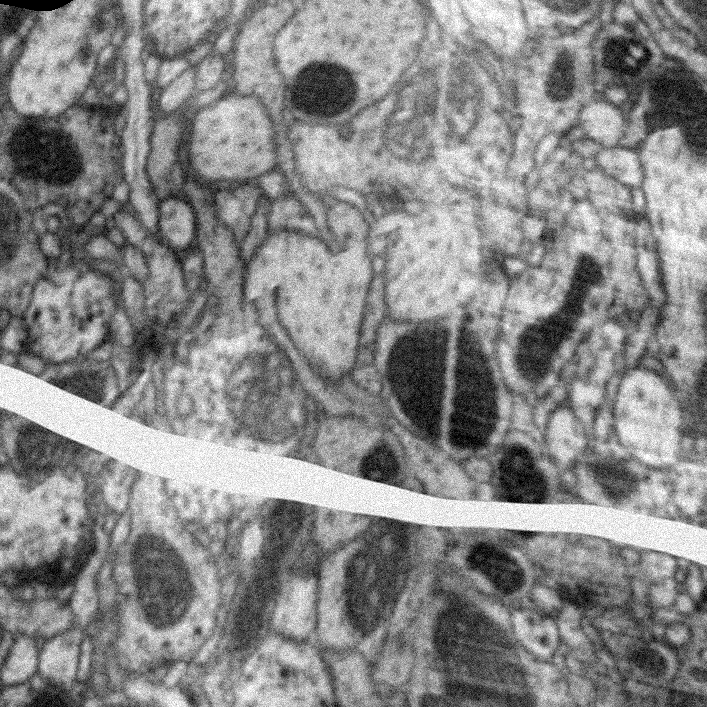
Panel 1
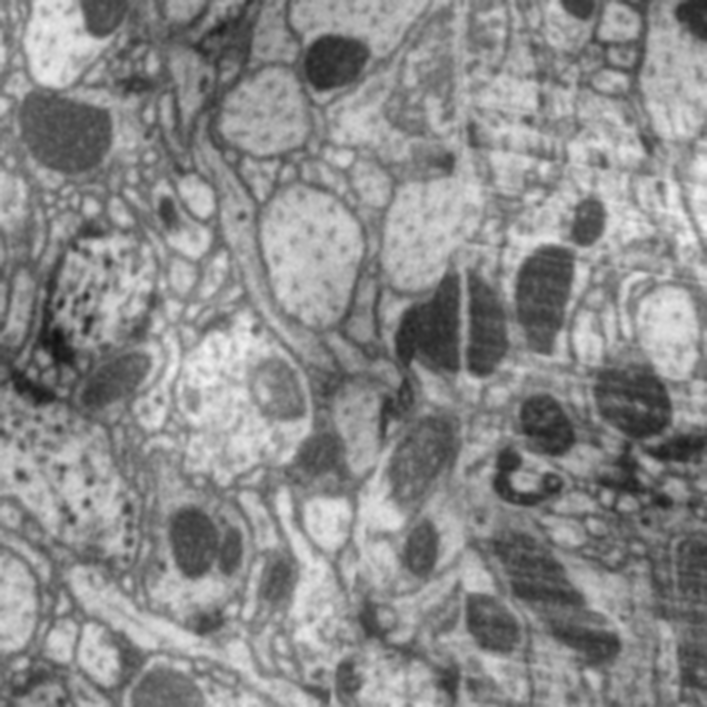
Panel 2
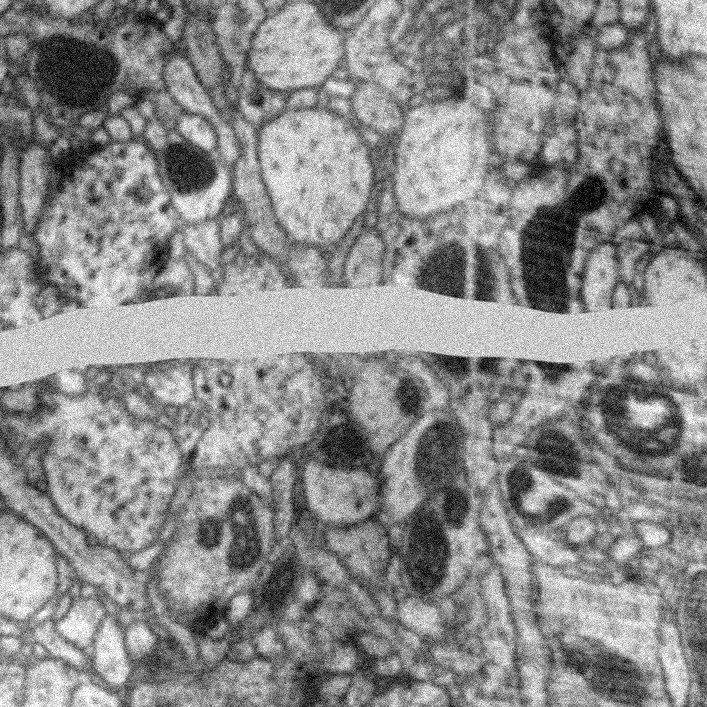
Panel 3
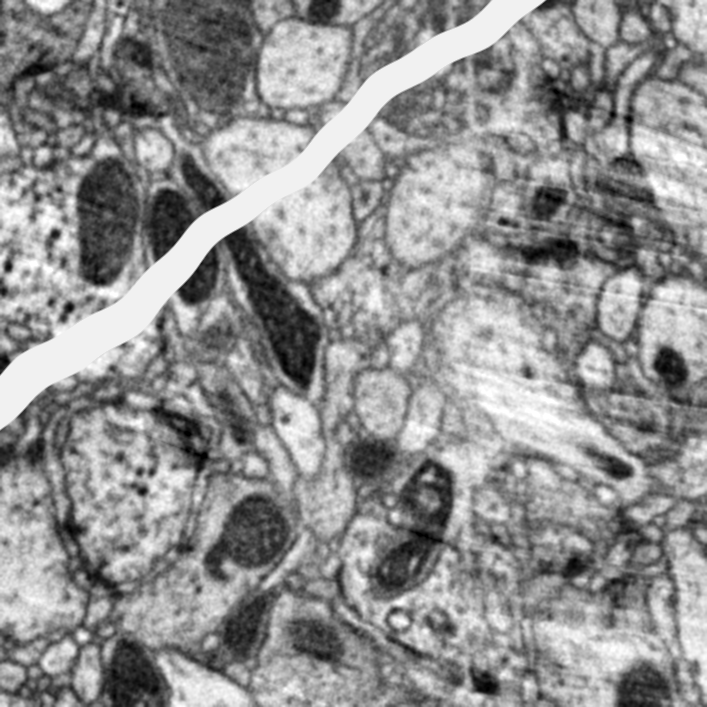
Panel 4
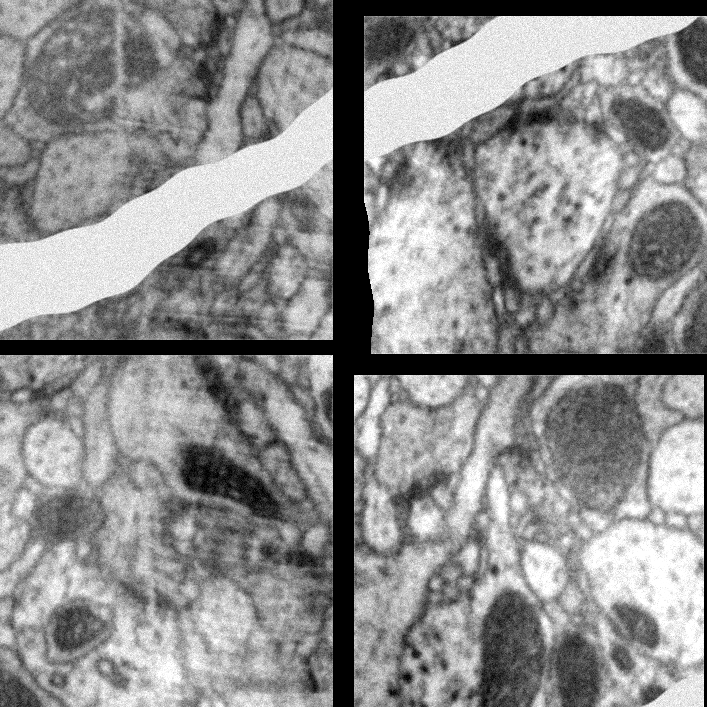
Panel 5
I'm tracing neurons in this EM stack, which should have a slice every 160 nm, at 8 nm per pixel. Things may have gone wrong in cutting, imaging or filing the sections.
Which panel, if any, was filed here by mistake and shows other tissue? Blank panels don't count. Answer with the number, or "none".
none

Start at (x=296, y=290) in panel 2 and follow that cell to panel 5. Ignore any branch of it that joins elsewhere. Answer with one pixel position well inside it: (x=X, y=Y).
(x=661, y=589)

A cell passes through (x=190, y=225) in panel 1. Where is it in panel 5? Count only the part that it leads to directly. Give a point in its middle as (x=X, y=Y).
(x=547, y=572)

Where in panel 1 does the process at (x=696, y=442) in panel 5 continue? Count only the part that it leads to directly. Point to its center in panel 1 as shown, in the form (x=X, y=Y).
(x=232, y=138)

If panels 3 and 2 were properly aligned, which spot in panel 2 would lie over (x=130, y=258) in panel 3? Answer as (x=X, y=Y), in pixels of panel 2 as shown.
(x=118, y=324)

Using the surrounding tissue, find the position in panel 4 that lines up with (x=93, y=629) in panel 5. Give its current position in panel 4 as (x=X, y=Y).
(x=410, y=568)

